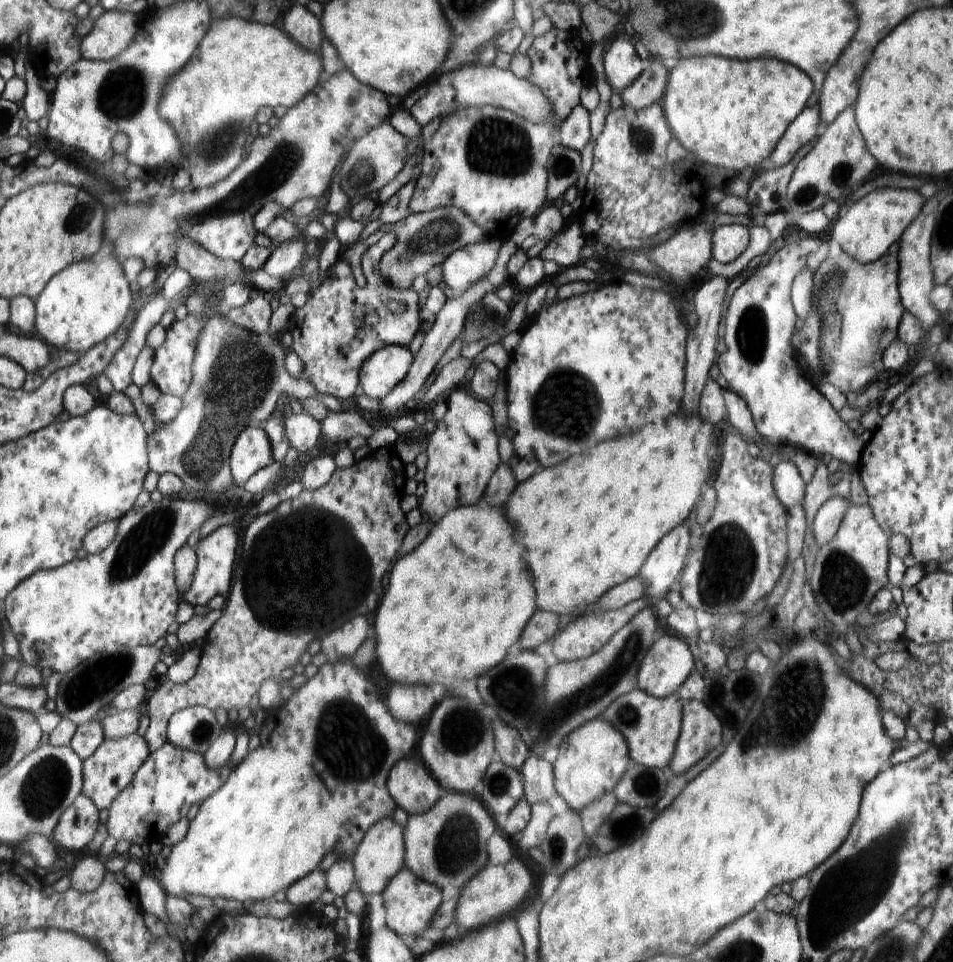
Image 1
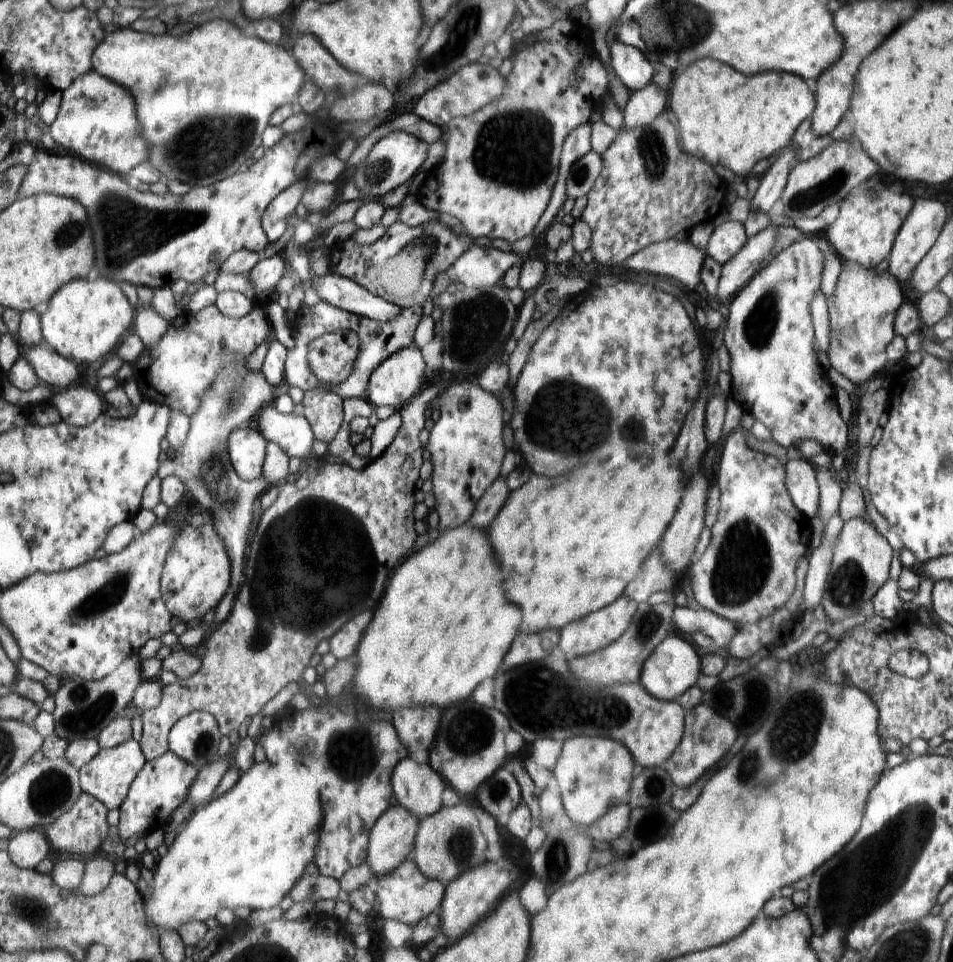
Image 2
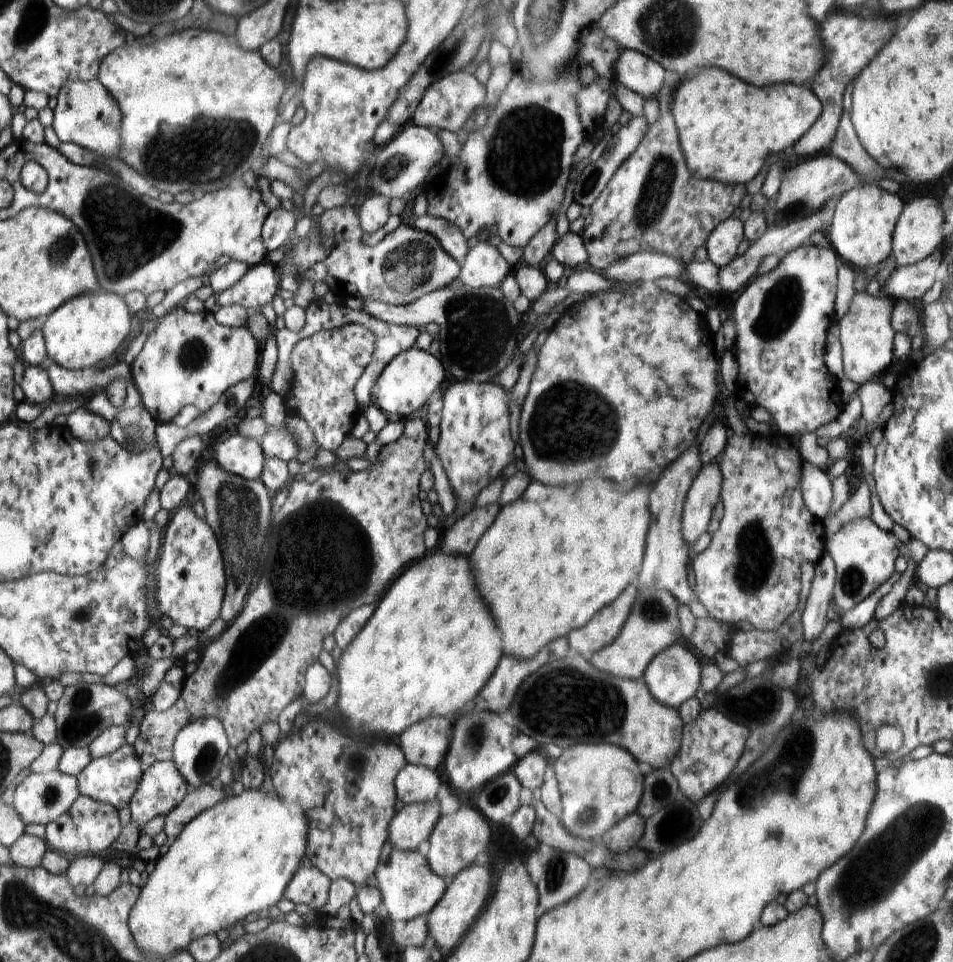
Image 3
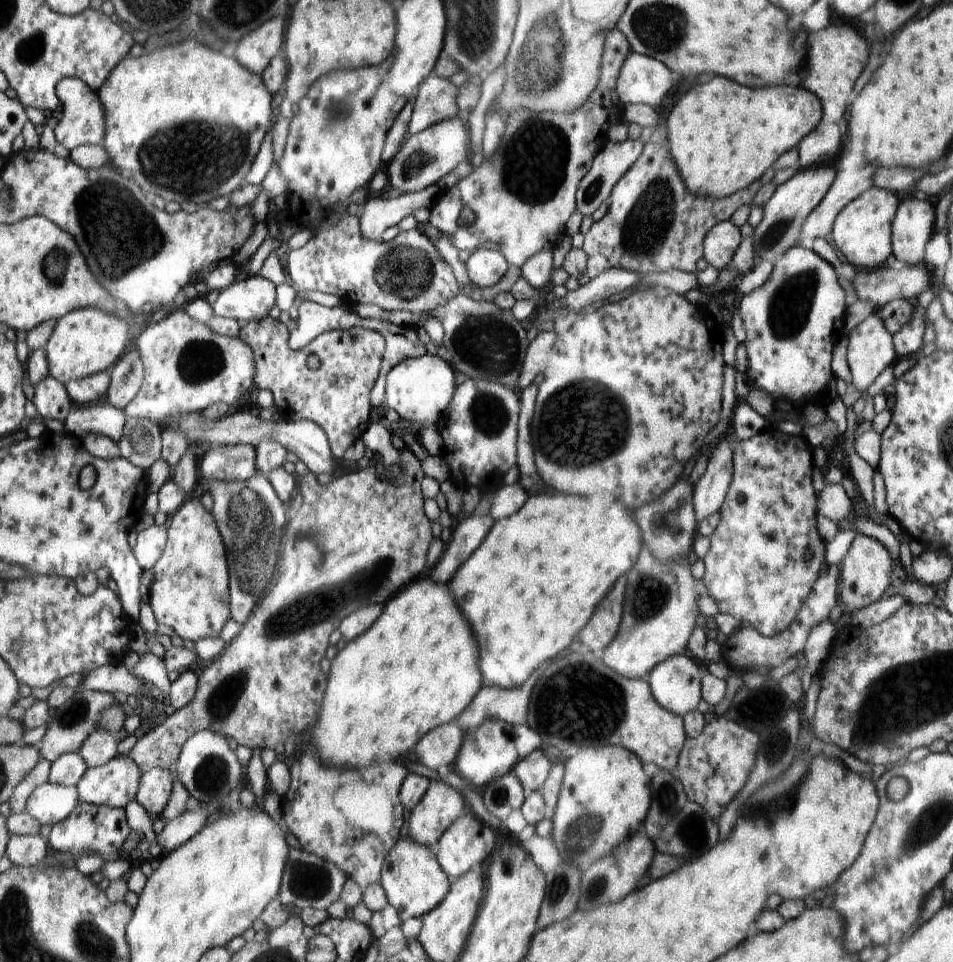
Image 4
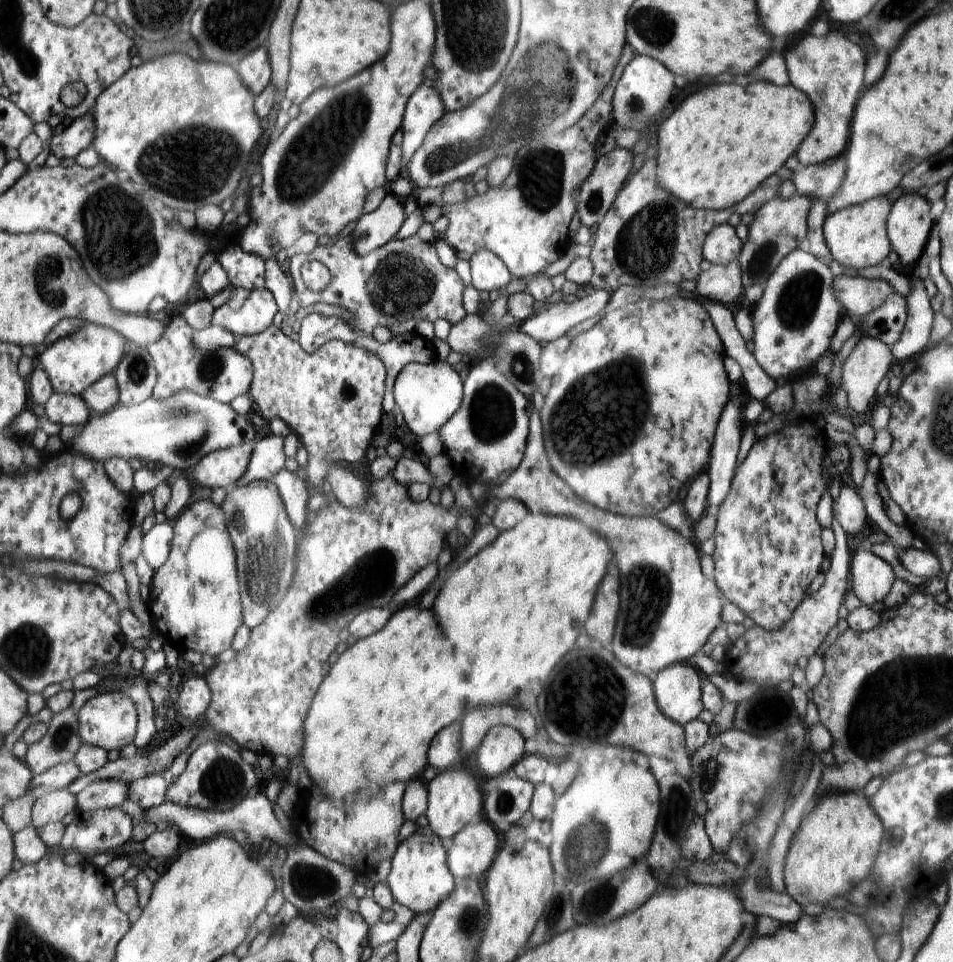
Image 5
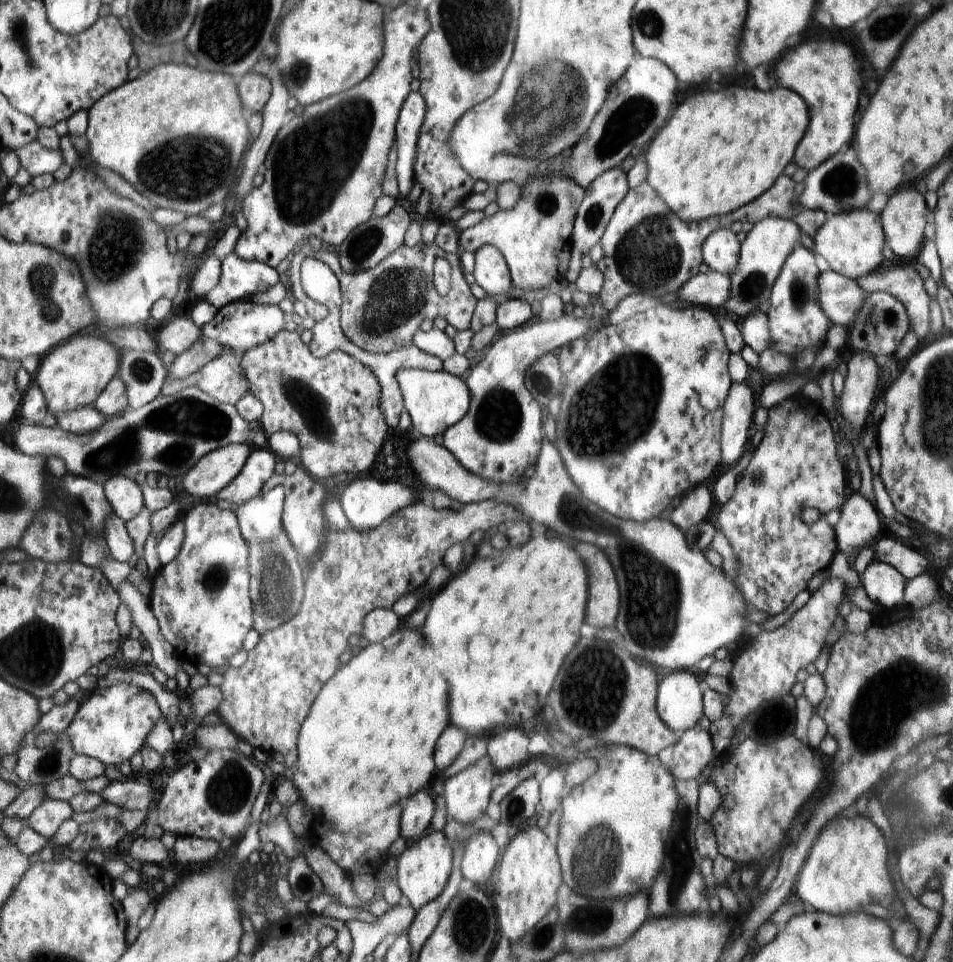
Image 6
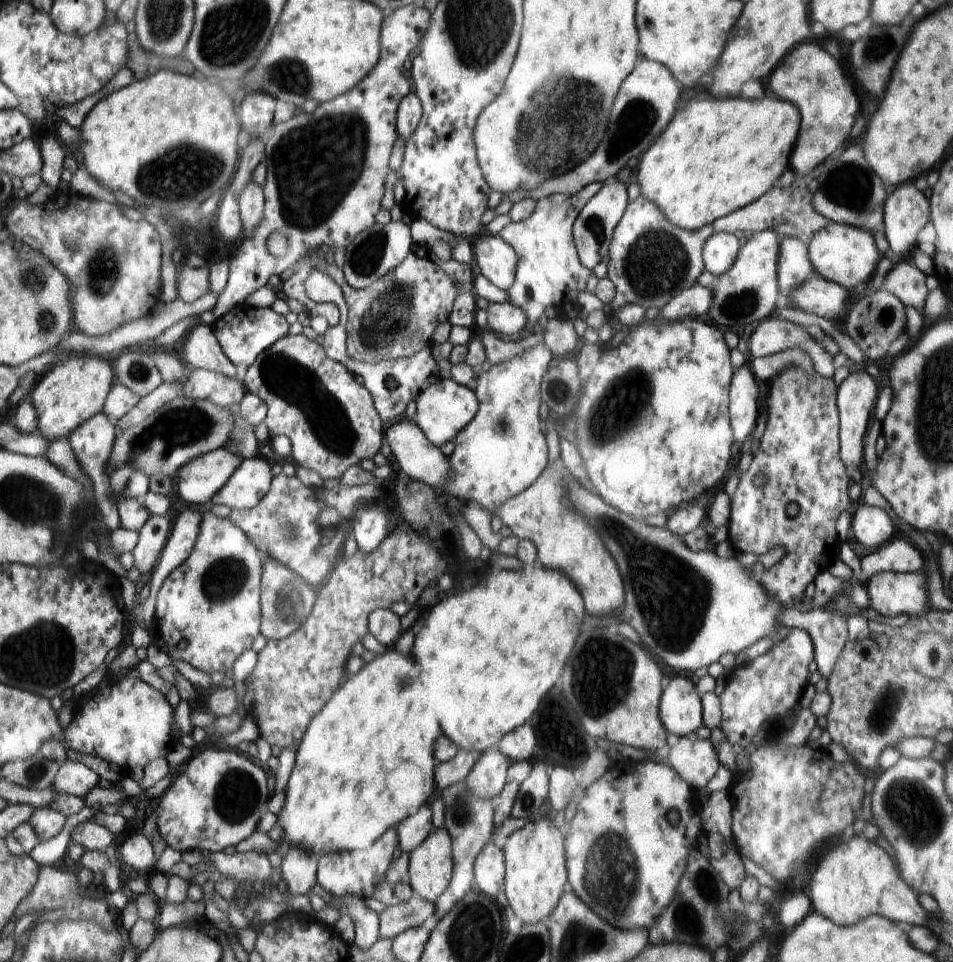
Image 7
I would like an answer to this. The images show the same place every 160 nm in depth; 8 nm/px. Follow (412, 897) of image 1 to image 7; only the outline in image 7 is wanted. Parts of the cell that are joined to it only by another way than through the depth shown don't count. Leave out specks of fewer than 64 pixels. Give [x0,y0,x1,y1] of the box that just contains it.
[409,827,455,903]

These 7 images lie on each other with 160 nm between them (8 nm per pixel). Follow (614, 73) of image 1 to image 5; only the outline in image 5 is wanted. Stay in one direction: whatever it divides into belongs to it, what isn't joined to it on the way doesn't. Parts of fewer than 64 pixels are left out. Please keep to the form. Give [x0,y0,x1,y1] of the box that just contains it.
[593,54,674,161]

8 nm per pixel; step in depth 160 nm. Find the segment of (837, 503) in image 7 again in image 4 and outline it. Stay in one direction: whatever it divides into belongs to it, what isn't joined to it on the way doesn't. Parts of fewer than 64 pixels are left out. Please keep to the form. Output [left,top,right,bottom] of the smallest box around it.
[701,425,825,637]

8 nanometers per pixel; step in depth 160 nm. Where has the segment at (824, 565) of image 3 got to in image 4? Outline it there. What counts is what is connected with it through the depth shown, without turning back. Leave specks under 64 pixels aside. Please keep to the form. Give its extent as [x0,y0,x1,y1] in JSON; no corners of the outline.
[804,620,837,674]

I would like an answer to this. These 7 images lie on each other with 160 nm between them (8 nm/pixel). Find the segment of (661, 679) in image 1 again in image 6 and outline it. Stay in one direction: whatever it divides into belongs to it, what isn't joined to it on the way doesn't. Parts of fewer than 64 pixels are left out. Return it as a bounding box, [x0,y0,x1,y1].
[657,671,704,730]

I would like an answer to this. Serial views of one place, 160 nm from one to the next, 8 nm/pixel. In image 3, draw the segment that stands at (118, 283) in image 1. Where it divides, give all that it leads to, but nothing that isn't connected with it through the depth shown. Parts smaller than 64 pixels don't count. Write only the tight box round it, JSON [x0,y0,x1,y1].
[41,293,130,370]

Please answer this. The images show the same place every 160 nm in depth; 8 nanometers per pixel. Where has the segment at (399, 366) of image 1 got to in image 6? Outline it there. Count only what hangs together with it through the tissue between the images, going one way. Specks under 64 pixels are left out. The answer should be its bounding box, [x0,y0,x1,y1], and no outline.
[397,369,472,439]

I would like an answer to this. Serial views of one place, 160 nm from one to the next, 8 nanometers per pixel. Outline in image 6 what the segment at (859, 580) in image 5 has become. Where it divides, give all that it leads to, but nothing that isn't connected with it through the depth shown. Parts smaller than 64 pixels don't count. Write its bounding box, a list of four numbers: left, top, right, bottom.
[860,561,905,609]

